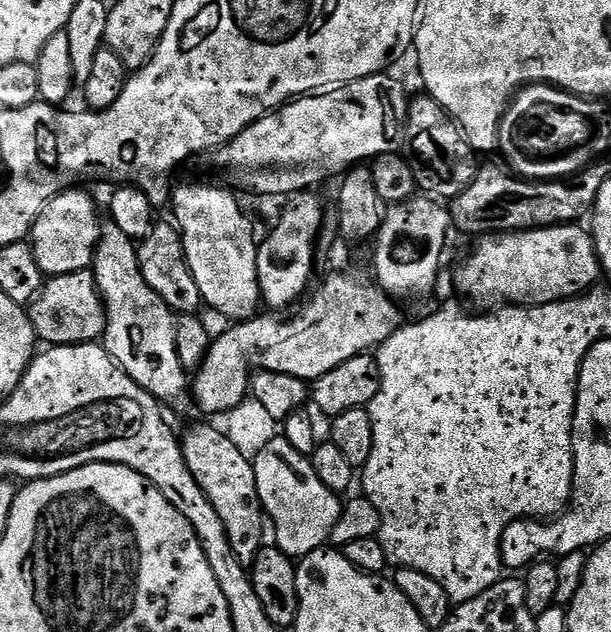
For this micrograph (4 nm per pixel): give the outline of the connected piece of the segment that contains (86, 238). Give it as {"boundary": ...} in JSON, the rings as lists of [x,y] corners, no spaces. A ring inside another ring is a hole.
{"boundary":[[[78,189],[64,190],[55,199],[51,199],[30,229],[28,242],[43,276],[53,277],[85,271],[93,262],[100,234],[98,215],[94,212],[93,201],[84,192],[74,190]]]}

